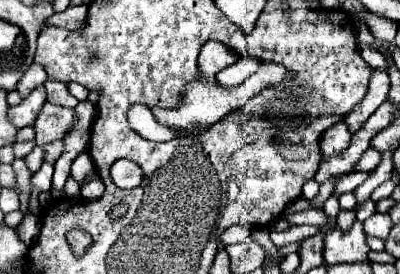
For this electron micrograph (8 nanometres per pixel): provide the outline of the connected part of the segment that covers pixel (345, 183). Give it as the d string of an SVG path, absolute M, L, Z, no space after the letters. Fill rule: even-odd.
M351 172L351 174L347 174L347 176L341 176L341 180L337 182L337 186L335 186L335 192L339 192L339 194L343 194L343 192L353 192L361 182L365 182L367 180L367 172Z

